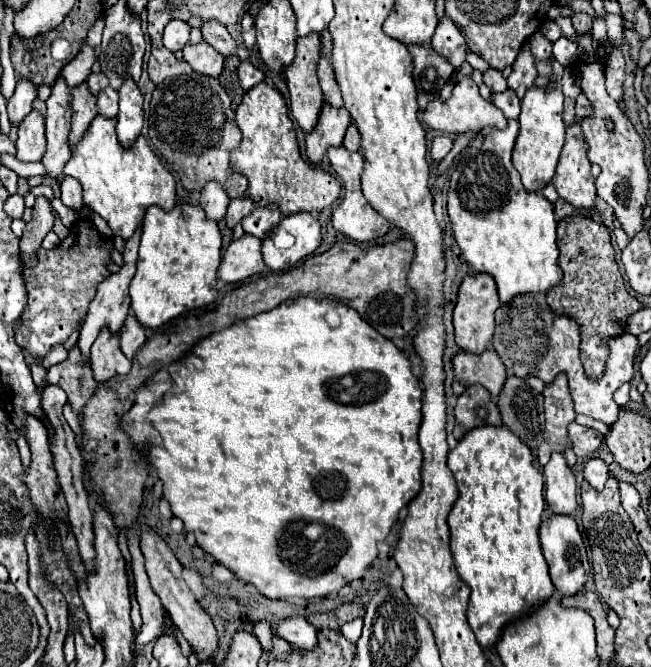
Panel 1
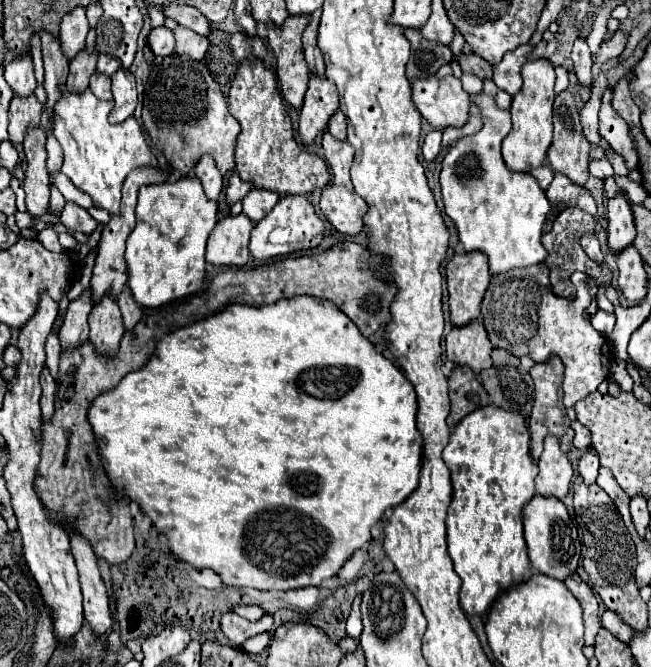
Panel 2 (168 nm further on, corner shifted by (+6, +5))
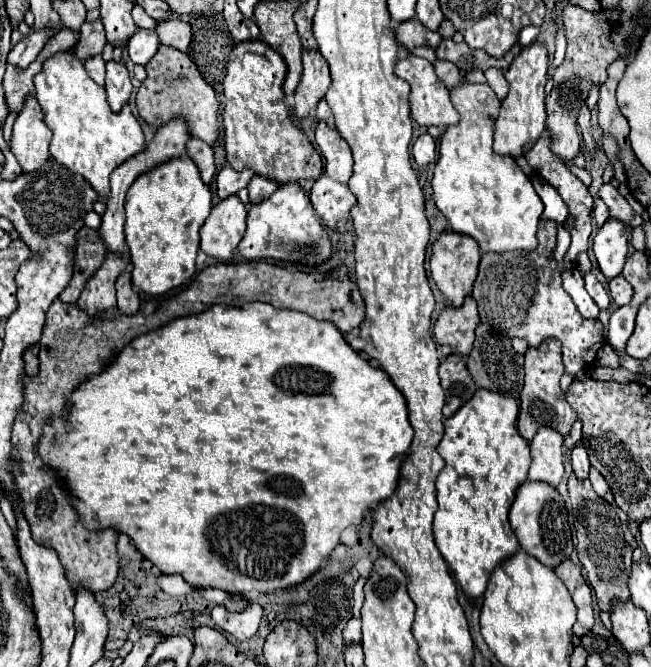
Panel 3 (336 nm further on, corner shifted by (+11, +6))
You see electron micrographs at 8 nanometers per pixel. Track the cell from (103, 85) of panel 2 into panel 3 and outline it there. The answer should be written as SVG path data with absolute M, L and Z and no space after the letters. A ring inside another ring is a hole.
M91 56L89 62L85 62L85 68L87 68L87 74L89 74L99 86L105 84L105 62L103 62L101 56Z

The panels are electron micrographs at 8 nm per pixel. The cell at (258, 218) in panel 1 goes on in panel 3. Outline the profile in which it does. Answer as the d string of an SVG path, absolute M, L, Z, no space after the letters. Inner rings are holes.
M255 174L255 176L251 178L249 186L247 186L251 204L257 204L257 202L269 198L269 196L277 190L277 186L279 186L277 182L273 182L273 180L269 180L269 178L263 178L263 176L257 176L257 174Z

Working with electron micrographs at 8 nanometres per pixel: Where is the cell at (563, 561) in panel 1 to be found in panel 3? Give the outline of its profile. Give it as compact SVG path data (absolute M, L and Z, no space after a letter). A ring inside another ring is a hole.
M525 480L515 492L515 502L511 504L509 510L509 522L519 540L519 546L549 568L555 568L557 564L567 560L569 554L573 552L565 502L557 492L557 488L553 488L551 484L537 484Z

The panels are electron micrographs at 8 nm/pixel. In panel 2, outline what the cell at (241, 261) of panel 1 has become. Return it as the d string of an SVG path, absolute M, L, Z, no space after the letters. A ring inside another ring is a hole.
M244 213L216 223L206 247L206 261L212 265L244 267L250 259L248 241L252 227Z

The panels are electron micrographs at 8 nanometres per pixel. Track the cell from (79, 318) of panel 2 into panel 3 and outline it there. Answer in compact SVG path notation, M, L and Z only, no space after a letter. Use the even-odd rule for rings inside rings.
M83 226L77 234L77 264L73 270L73 278L67 284L67 288L59 294L59 298L67 304L75 304L81 290L85 288L87 280L103 264L105 256L107 256L107 248L105 248L105 242L101 240L99 232Z

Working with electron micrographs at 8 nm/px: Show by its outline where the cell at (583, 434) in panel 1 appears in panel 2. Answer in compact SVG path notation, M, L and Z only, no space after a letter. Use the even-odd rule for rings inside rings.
M572 421L570 425L574 429L574 447L578 449L588 449L592 445L592 439L590 439L590 431L586 427L582 427L578 421Z

